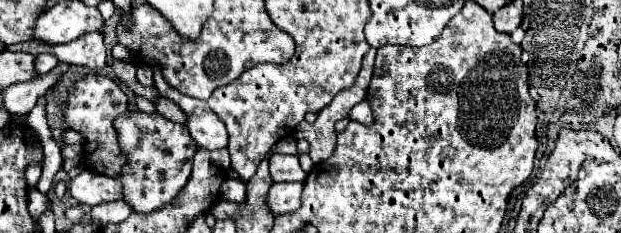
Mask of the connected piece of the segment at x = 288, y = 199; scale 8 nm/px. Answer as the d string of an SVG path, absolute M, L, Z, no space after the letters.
M303 182L273 184L267 198L267 204L273 210L273 214L285 214L297 210L301 206L301 190L303 190Z

